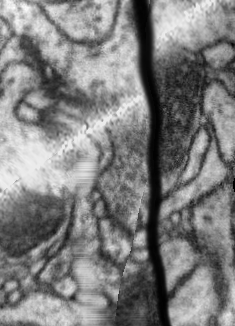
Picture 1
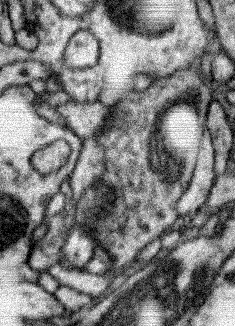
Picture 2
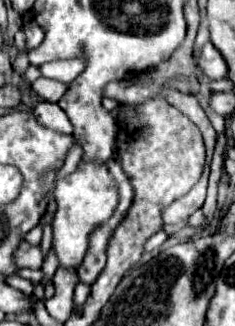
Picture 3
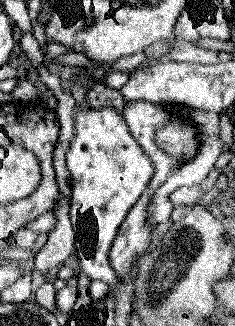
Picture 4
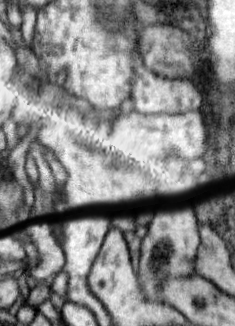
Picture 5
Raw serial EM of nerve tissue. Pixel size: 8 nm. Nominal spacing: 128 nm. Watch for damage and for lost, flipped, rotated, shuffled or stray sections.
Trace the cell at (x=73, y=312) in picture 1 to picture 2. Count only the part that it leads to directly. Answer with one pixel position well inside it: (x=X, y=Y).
(x=25, y=300)

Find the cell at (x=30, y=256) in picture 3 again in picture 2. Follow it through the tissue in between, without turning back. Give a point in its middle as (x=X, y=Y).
(x=50, y=250)

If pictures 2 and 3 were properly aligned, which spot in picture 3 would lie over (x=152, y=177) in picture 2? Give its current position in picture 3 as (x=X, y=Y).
(x=149, y=178)

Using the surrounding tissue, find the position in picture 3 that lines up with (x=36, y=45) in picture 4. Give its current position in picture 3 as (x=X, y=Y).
(x=25, y=66)

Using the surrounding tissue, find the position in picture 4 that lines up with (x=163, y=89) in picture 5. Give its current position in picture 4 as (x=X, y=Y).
(x=182, y=44)

